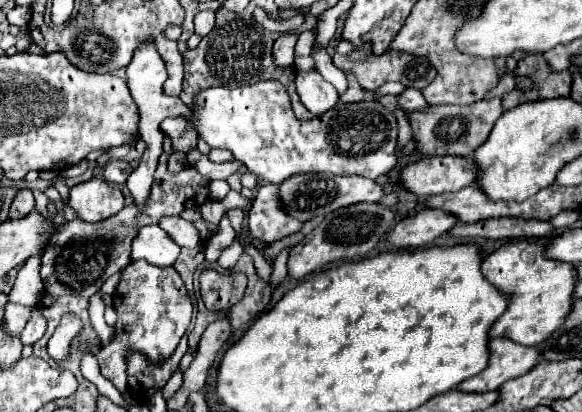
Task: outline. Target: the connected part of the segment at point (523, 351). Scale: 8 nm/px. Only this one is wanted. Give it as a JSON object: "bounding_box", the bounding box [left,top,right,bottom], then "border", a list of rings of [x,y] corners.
{"bounding_box":[458,338,542,392],"border":[[[492,338],[490,340],[490,362],[488,366],[470,380],[464,380],[458,388],[464,392],[488,392],[500,388],[506,380],[518,378],[538,360],[542,358],[542,350],[538,346],[520,346],[506,338]]]}

